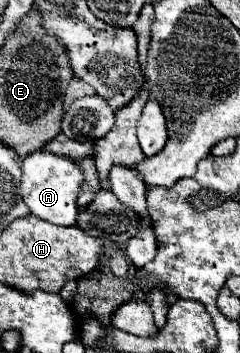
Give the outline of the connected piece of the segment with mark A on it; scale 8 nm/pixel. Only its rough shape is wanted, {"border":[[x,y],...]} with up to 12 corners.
{"border":[[30,153],[24,203],[48,223],[76,223],[84,175],[72,159]]}

